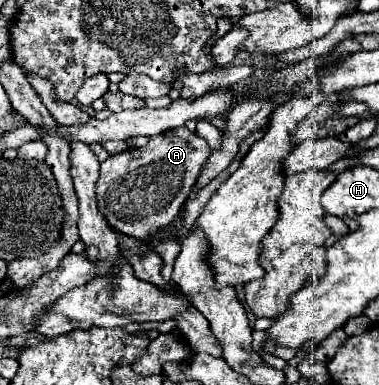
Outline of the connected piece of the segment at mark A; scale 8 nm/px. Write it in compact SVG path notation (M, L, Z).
M181 126L151 136L143 148L131 148L109 156L105 162L101 162L101 174L97 180L99 210L103 210L109 226L117 232L137 240L149 238L179 216L179 210L195 186L209 154L211 148L207 142Z

